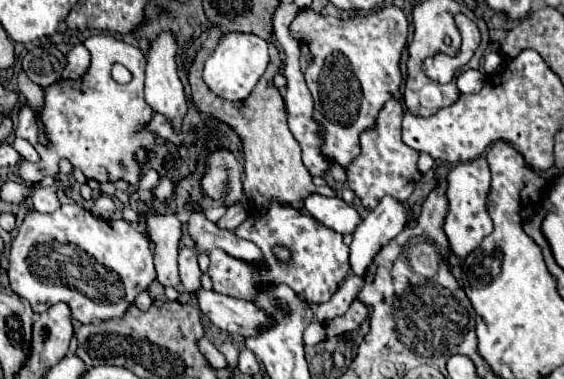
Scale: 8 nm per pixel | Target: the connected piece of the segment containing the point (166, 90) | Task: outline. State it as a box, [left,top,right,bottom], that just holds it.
[145,29,187,131]

